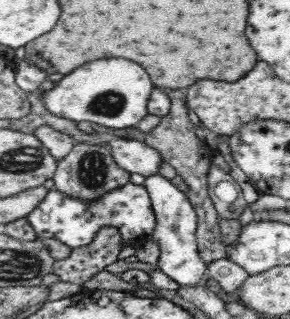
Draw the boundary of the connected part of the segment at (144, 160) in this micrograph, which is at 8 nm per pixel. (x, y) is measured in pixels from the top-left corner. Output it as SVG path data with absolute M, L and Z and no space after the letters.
M108 137L108 144L115 162L131 175L149 178L159 173L164 160L158 150L135 139Z

